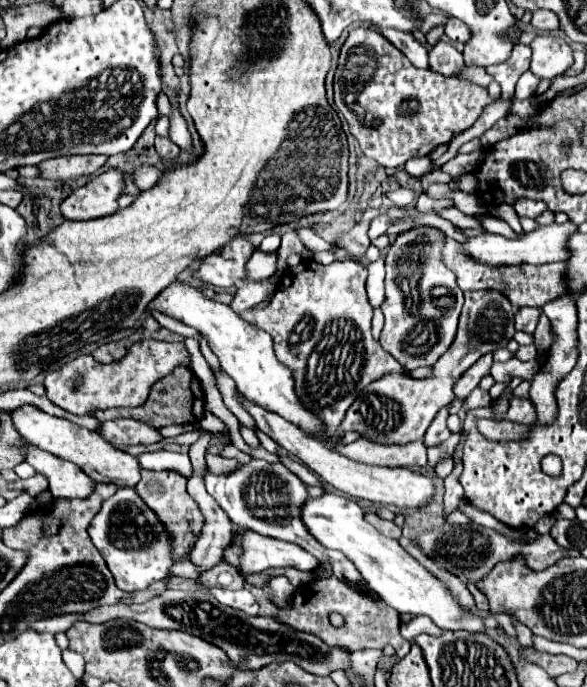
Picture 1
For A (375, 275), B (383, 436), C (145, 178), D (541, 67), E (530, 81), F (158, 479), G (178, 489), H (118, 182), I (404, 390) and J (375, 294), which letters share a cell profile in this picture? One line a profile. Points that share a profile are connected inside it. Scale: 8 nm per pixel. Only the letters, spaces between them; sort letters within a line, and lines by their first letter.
A J
B I
C
D
E
F G
H

